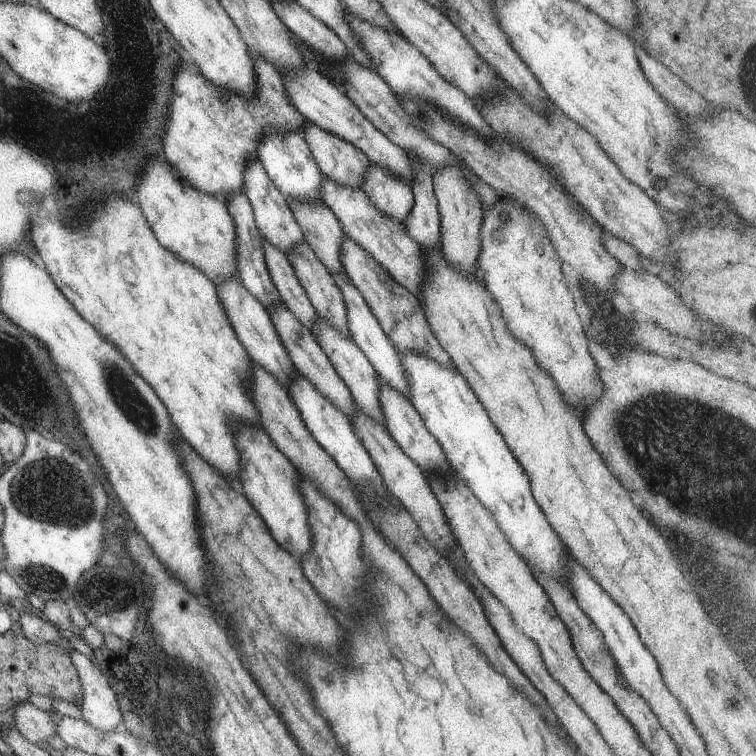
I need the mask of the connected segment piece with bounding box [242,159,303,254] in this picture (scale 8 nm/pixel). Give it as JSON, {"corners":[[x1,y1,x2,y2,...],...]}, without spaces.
{"corners":[[259,159,247,162,242,175,242,190,248,198,256,228,262,238,266,238,285,254,289,247,303,241,301,229,295,222,287,197,283,196,281,191,274,185]]}

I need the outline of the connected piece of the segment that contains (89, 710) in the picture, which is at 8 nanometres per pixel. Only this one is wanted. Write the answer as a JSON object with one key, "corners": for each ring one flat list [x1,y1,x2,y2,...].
{"corners":[[72,648,68,650,68,655,82,686,82,719,96,731,112,731,122,720,115,699,116,688,109,684,97,664,92,664,85,655]]}

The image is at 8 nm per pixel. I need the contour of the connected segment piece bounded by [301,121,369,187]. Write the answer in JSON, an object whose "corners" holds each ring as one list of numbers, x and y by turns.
{"corners":[[306,121,302,128,302,137,323,177,346,187,359,187,362,172,369,164,366,154,311,121]]}

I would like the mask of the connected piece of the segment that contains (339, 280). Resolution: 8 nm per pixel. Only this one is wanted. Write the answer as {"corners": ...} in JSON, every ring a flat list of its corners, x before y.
{"corners":[[333,273,332,277,337,288,341,291,346,306,347,326,353,342,355,342,365,355,365,358,371,363,377,376,383,379,384,382,387,382,393,389,399,391,403,397,408,398,406,372,403,366,401,366,396,348,392,345,389,337,381,330,377,319,373,316,371,310,369,310,365,299,361,296,359,290,353,286,348,277,341,273]]}

